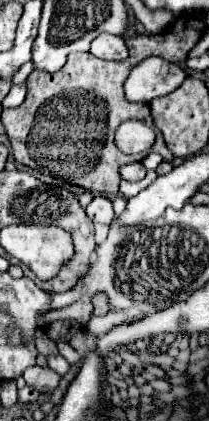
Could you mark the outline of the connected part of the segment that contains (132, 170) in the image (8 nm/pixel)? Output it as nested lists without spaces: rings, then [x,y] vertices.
[[[141,162],[127,164],[127,166],[123,166],[123,168],[121,168],[121,176],[123,176],[125,180],[131,180],[131,182],[143,180],[143,178],[145,178],[145,174],[147,174],[147,170],[145,170],[145,166],[143,166]]]

